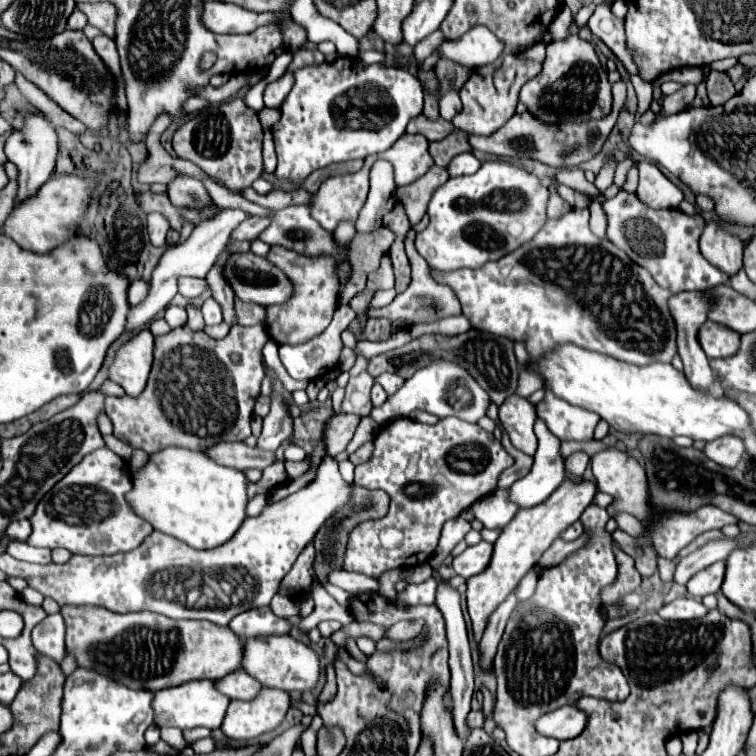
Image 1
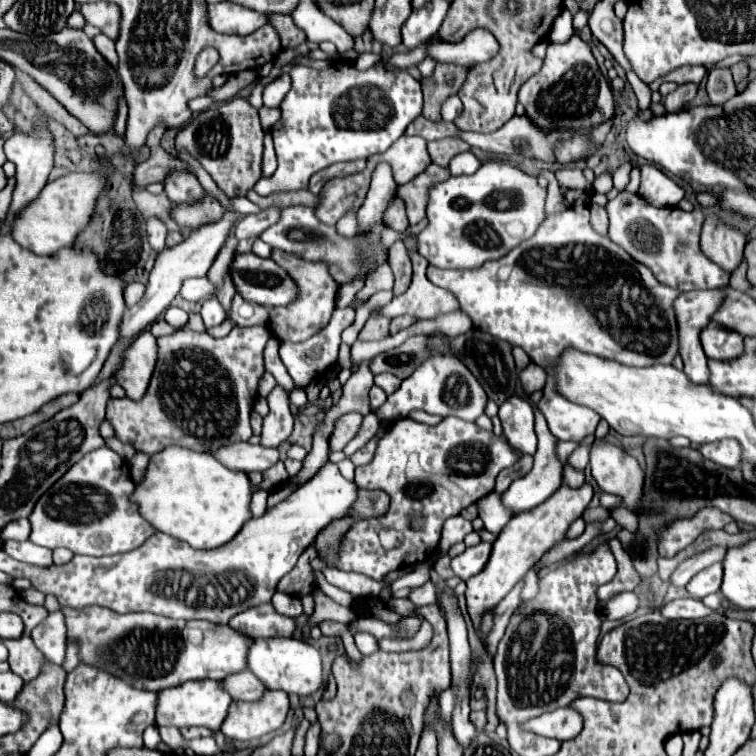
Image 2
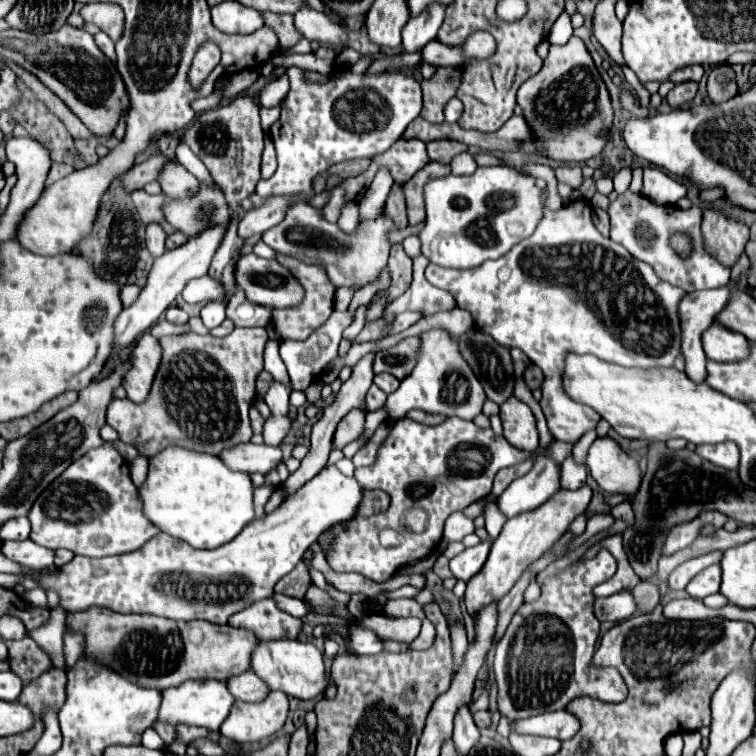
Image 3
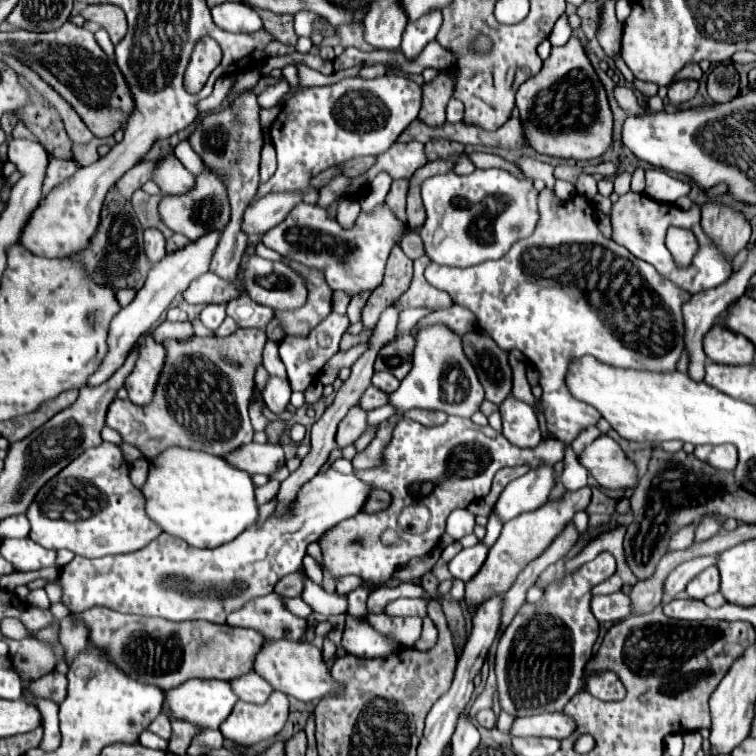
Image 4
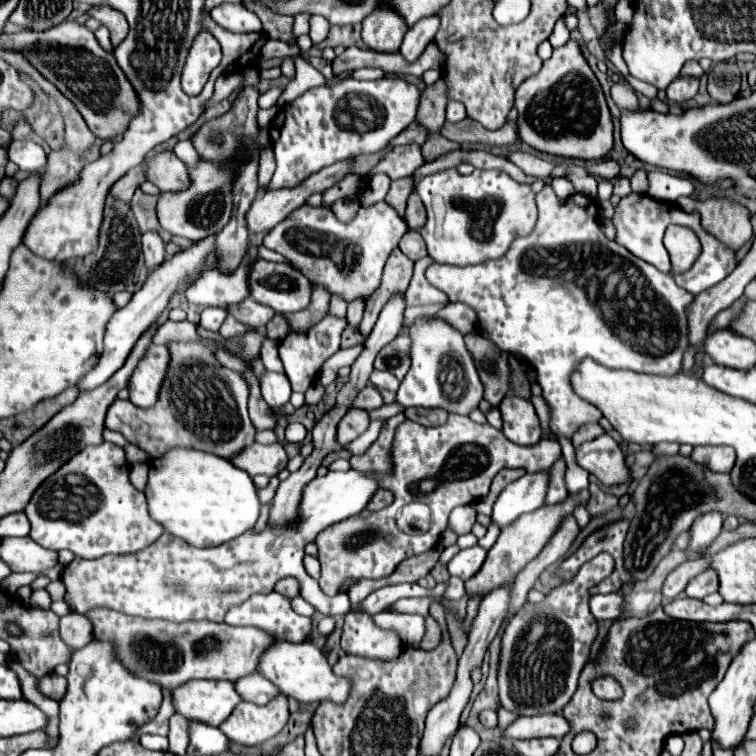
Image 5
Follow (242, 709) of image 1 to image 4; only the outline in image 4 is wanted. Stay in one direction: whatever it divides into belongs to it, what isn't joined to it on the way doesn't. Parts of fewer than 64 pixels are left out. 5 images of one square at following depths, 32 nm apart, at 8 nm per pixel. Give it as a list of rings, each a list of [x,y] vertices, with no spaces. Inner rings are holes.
[[[272,692],[264,704],[236,702],[236,708],[220,724],[224,738],[236,744],[248,746],[268,738],[274,738],[288,720],[288,696],[284,692]]]

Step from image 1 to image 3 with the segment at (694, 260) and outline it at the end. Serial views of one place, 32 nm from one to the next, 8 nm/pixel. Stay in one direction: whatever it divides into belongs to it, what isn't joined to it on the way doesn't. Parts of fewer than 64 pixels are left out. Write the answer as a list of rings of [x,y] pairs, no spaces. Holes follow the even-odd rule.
[[[624,192],[608,206],[610,214],[610,238],[618,244],[622,244],[636,260],[646,262],[654,268],[656,276],[660,280],[670,282],[672,286],[682,288],[684,292],[694,290],[706,290],[706,288],[720,288],[728,284],[730,270],[716,262],[702,244],[700,234],[700,222],[702,222],[702,210],[698,206],[692,206],[690,210],[680,210],[674,206],[656,206],[650,200],[646,200],[642,194]],[[674,232],[690,234],[692,240],[692,252],[688,258],[680,258],[674,248],[670,246],[670,236]]]

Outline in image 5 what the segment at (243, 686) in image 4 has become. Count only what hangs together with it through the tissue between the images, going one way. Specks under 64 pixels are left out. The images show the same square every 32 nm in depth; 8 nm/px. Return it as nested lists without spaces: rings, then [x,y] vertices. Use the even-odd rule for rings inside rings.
[[[254,672],[252,676],[244,676],[244,680],[238,680],[236,692],[240,692],[242,700],[254,702],[254,704],[266,704],[268,700],[272,700],[278,694],[276,686],[268,680],[264,680],[264,676],[260,672]]]

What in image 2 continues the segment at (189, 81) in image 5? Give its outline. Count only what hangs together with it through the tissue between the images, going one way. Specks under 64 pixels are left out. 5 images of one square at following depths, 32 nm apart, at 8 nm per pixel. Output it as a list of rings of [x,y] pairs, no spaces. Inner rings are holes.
[[[206,48],[200,52],[198,60],[196,60],[196,76],[204,76],[208,74],[208,68],[212,68],[218,62],[218,52],[214,48]]]

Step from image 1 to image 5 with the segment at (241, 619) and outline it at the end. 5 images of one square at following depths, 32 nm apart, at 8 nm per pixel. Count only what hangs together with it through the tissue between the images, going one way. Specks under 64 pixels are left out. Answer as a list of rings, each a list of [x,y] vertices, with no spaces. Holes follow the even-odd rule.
[[[278,592],[258,594],[226,614],[230,626],[256,626],[270,636],[288,642],[304,642],[312,630],[312,620],[298,616],[290,608],[290,600]]]

